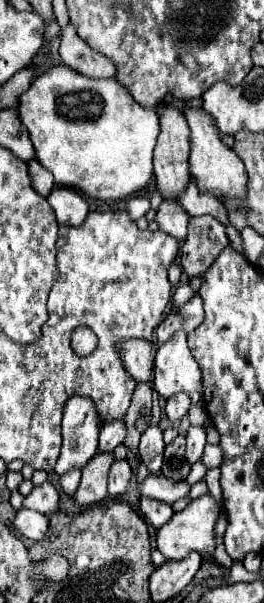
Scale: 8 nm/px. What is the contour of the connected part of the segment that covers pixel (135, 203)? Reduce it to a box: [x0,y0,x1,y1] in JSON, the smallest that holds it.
[127,196,151,220]

